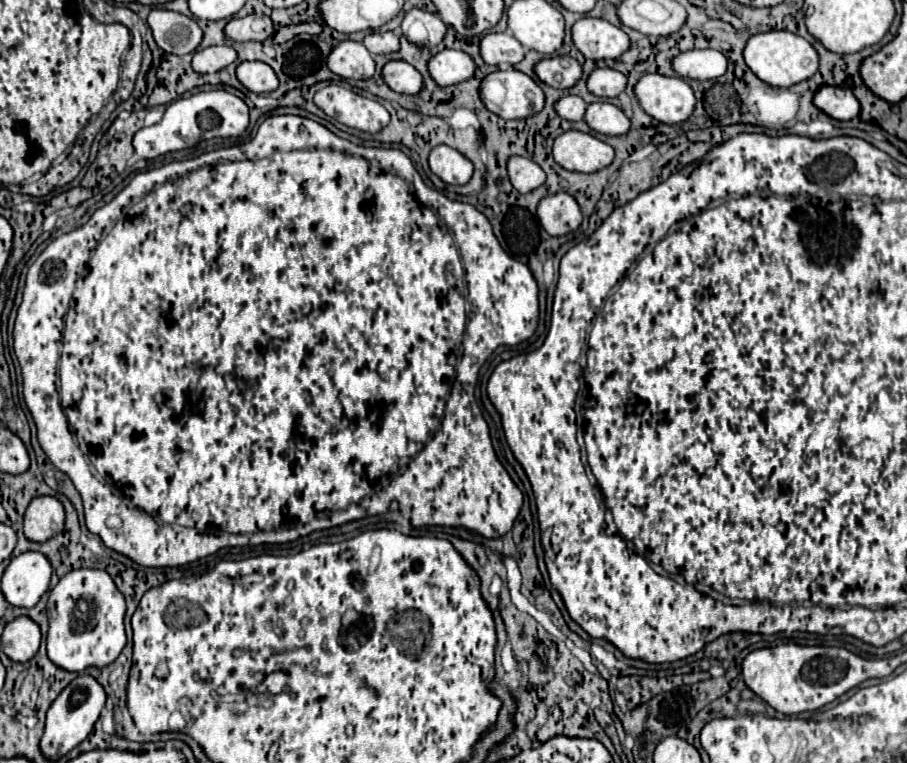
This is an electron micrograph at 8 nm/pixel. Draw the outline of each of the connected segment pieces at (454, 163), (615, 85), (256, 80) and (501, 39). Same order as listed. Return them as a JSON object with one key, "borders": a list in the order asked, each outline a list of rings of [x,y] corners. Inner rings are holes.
{"borders":[[[[436,146],[430,152],[430,168],[444,184],[454,186],[468,184],[474,172],[472,162],[468,162],[468,158],[464,158],[458,150],[452,150],[450,146]]],[[[598,68],[588,76],[588,90],[596,96],[616,98],[626,90],[626,76],[612,68]]],[[[242,62],[236,70],[238,80],[244,88],[258,94],[268,94],[278,88],[278,78],[274,70],[264,62]]],[[[502,32],[502,34],[484,36],[480,42],[480,54],[486,64],[492,64],[492,66],[512,64],[514,66],[522,62],[526,50],[510,32]]]]}

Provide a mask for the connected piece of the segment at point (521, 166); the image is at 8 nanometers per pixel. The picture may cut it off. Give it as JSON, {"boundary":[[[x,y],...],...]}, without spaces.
{"boundary":[[[512,156],[510,158],[510,162],[508,162],[508,174],[510,174],[512,186],[520,194],[528,194],[528,192],[540,188],[546,182],[544,170],[534,160],[522,158],[522,156]]]}

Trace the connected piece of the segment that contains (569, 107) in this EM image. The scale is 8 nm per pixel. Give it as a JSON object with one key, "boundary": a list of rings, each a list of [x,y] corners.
{"boundary":[[[564,96],[556,102],[556,112],[560,118],[570,120],[570,122],[578,122],[584,120],[584,112],[586,112],[586,102],[580,96]]]}

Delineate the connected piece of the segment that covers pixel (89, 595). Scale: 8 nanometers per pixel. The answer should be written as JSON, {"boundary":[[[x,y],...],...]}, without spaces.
{"boundary":[[[72,570],[68,572],[52,590],[48,598],[48,636],[46,636],[46,652],[54,666],[66,672],[82,672],[90,666],[104,668],[112,664],[122,648],[126,646],[126,632],[124,632],[124,614],[126,602],[124,596],[118,592],[116,584],[104,570]]]}

